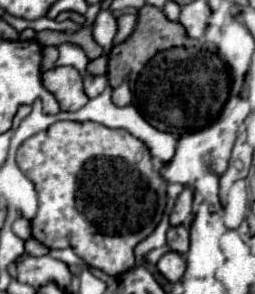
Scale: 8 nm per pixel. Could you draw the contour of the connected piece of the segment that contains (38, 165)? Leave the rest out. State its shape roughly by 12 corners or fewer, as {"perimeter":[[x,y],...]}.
{"perimeter":[[61,121],[17,165],[33,237],[121,275],[167,203],[125,129]]}

